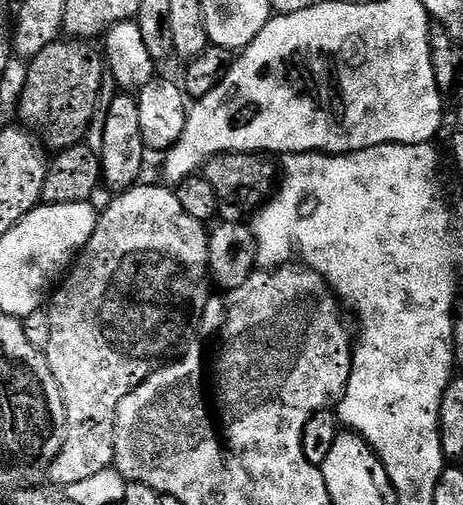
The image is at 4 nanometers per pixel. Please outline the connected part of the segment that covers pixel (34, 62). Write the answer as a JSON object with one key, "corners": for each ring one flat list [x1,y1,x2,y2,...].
{"corners":[[60,38,52,41,27,63,24,84,18,100,19,123,29,129,31,124,37,124,40,118,47,120,49,113,49,100,52,96,52,117,49,127,72,126,78,123,83,116,88,120,96,114,94,106,96,98,100,95,102,84,94,84,91,68,95,61,90,58,89,48,83,41,71,38]]}

